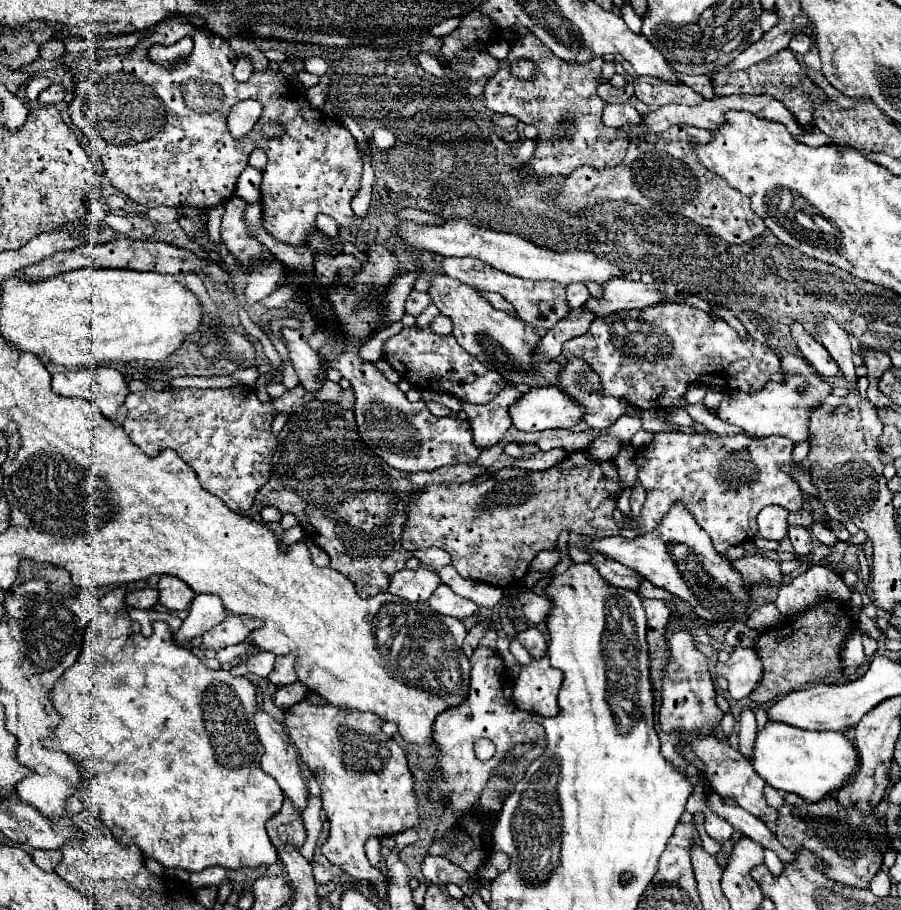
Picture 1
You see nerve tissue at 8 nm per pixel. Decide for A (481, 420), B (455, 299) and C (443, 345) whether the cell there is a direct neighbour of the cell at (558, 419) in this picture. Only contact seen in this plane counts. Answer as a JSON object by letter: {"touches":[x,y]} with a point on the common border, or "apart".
{"A":{"touches":[511,404]},"B":{"touches":[541,385]},"C":"apart"}

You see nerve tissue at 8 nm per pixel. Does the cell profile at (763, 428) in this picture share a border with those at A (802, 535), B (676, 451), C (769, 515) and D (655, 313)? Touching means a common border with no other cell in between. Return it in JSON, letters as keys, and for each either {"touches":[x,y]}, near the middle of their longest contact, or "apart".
{"A":"apart","B":{"touches":[771,437]},"C":"apart","D":{"touches":[764,383]}}

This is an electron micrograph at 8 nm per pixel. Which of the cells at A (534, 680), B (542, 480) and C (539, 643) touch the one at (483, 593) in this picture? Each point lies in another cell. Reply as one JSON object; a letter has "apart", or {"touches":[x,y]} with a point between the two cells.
{"A":"apart","B":{"touches":[476,580]},"C":"apart"}

